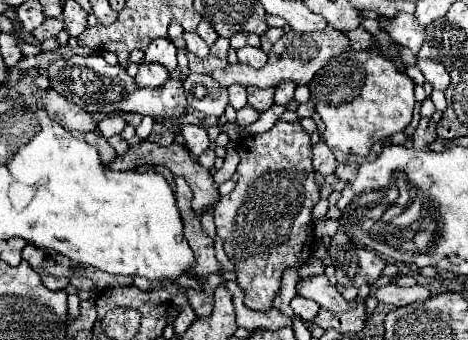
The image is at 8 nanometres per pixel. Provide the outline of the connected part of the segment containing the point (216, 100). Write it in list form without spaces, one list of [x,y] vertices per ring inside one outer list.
[[[189,74],[183,88],[189,106],[205,116],[221,116],[229,104],[227,90],[207,74]]]

